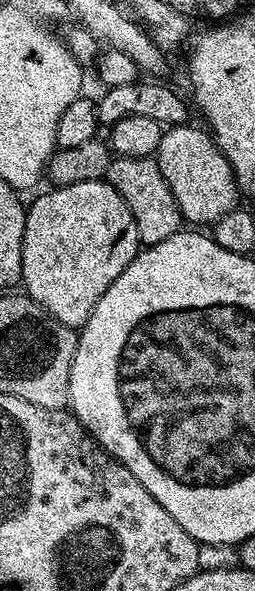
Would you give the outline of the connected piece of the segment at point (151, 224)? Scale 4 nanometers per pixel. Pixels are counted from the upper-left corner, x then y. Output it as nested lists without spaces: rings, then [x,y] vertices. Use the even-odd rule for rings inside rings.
[[[116,156],[110,162],[106,182],[130,206],[130,214],[134,214],[134,226],[138,226],[138,238],[141,245],[147,246],[166,242],[175,232],[181,231],[182,217],[178,210],[178,202],[174,202],[174,194],[162,178],[162,170],[156,165],[153,157],[126,158]]]

